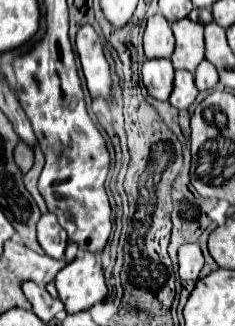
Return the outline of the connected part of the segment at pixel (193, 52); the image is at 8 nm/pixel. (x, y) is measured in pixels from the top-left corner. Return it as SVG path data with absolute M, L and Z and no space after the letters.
M181 18L171 24L171 30L175 34L175 50L171 54L173 68L195 72L203 60L203 24Z

